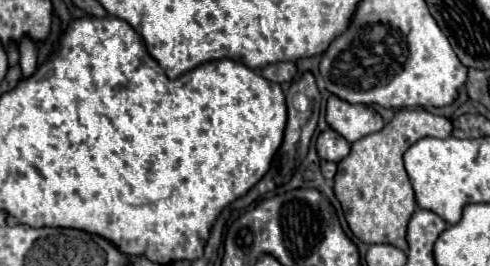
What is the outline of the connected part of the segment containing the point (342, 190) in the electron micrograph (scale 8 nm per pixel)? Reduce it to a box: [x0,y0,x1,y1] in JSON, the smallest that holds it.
[334,110,452,250]

